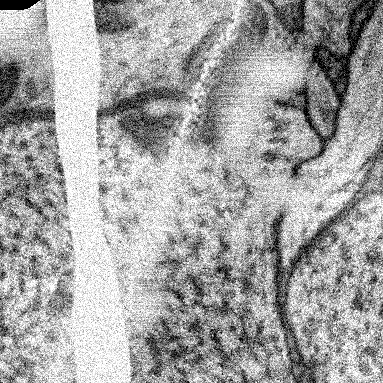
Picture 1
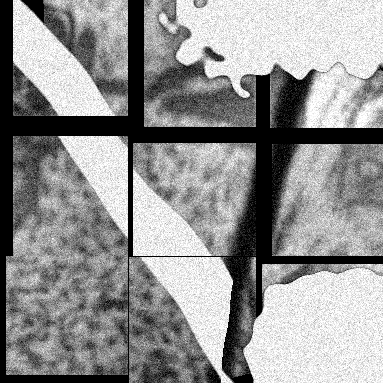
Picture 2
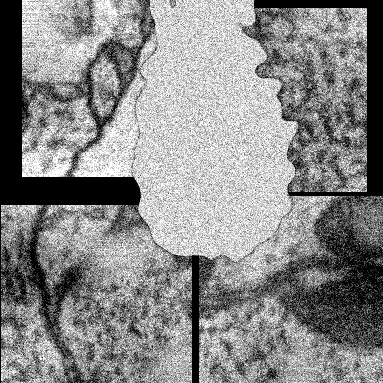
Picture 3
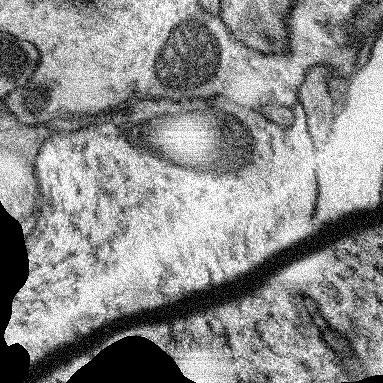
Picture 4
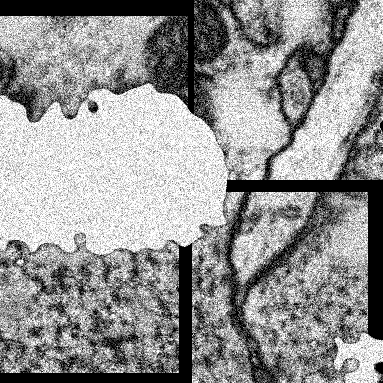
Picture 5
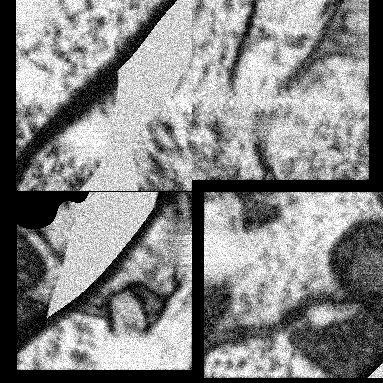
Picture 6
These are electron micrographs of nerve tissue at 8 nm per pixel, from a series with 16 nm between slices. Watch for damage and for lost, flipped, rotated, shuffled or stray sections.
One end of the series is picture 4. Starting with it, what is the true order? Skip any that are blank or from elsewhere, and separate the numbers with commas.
4, 5, 3, 6, 1, 2

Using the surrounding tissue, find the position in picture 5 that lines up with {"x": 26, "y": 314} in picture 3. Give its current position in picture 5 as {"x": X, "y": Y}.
{"x": 212, "y": 304}

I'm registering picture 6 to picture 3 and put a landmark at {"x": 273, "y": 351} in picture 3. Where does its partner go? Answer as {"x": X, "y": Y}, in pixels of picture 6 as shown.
{"x": 101, "y": 0}

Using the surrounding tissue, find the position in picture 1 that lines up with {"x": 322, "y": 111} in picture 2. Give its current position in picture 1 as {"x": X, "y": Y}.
{"x": 358, "y": 122}

